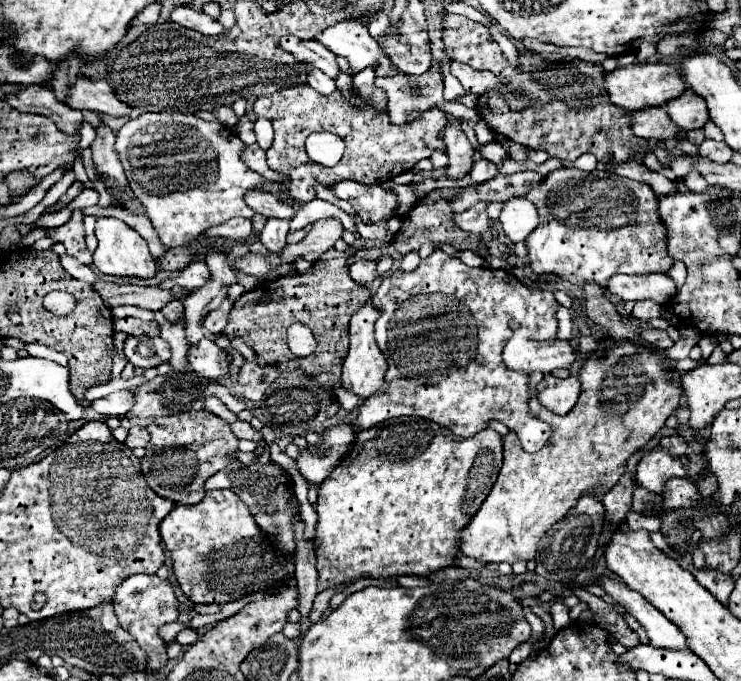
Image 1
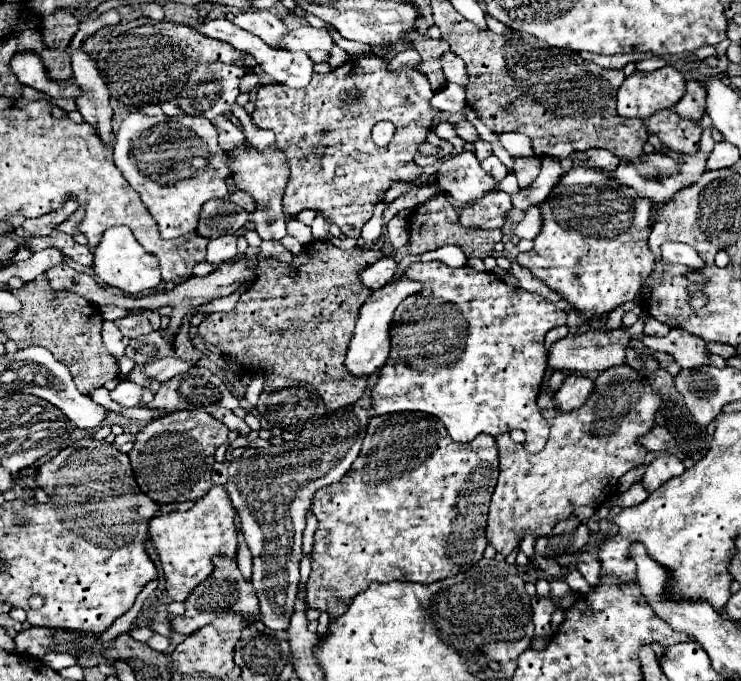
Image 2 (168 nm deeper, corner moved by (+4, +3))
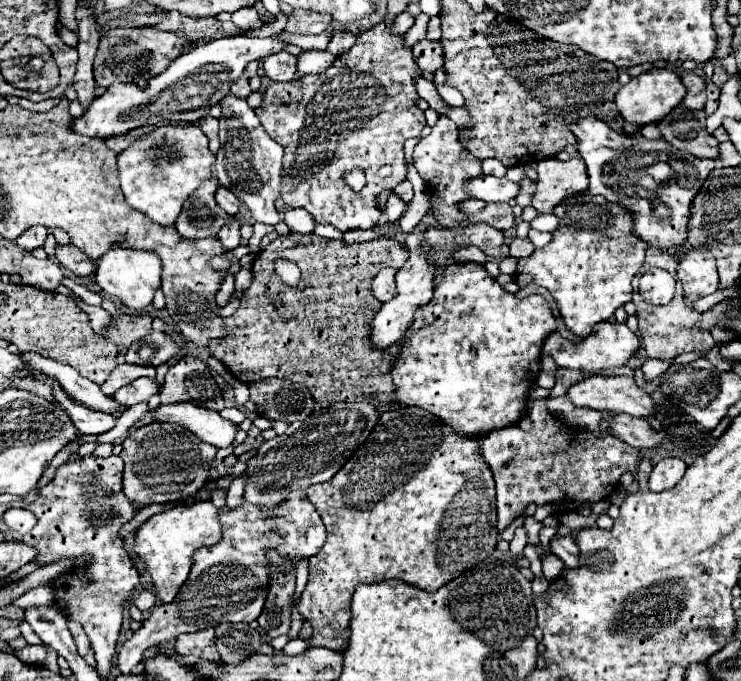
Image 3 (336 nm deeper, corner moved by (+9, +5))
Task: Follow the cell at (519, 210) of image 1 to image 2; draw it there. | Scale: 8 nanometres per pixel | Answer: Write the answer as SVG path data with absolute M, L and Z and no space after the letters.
M531 206L531 208L527 210L523 222L519 222L519 224L515 226L515 234L517 234L519 238L529 238L529 240L533 240L533 238L541 232L541 224L543 224L543 220L541 220L541 210L539 210L537 206Z

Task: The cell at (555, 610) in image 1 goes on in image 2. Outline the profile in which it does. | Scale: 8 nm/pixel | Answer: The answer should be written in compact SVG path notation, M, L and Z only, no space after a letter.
M561 578L551 580L551 594L553 594L555 598L563 598L563 596L567 596L569 592L571 592L571 588L567 586L565 580L561 580Z

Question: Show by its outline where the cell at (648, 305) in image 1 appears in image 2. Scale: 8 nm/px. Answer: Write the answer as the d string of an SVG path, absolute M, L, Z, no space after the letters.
M641 314L639 320L627 328L627 326L621 326L621 328L615 328L615 330L607 330L607 328L593 328L589 332L583 332L583 334L569 334L567 338L555 342L551 346L551 352L547 356L547 364L549 364L549 370L555 370L555 368L565 368L565 370L575 370L575 372L603 372L607 368L613 368L613 366L621 366L625 364L625 350L627 350L627 344L633 340L633 336L641 334L643 332L643 324L645 324L645 316L647 314Z

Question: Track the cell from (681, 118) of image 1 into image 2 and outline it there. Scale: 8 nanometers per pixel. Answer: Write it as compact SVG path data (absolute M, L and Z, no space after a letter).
M689 80L687 92L681 98L681 102L675 106L677 114L687 120L701 120L705 114L705 86L701 82Z

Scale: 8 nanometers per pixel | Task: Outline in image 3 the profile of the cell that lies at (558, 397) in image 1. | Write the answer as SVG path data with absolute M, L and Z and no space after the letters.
M590 376L570 386L566 396L574 406L584 406L600 412L626 412L638 418L654 416L652 398L636 386L634 378L628 376Z

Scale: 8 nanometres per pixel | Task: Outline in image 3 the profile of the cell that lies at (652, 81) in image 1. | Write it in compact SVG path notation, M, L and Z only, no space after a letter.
M652 68L640 76L634 76L628 84L624 84L618 94L616 94L616 106L618 112L622 114L622 118L626 122L632 124L648 124L648 122L660 122L660 118L664 118L666 114L670 114L684 98L686 88L682 84L682 80L668 68Z

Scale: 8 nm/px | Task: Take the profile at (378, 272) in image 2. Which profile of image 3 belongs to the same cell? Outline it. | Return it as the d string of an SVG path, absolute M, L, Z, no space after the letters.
M382 268L374 276L370 290L380 302L386 302L388 298L392 298L392 294L394 294L394 274L396 274L394 268Z

